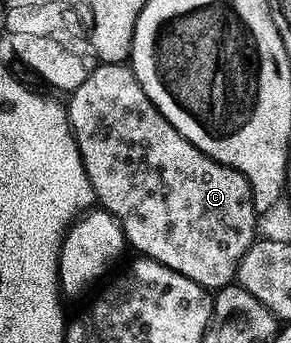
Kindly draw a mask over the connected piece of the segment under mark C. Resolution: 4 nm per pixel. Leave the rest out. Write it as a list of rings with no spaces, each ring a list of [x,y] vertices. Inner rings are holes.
[[[104,62],[95,65],[89,71],[84,82],[72,91],[68,99],[70,99],[70,102],[68,101],[70,130],[73,132],[76,144],[80,148],[84,172],[88,172],[88,180],[94,189],[97,205],[101,209],[108,211],[118,222],[118,226],[122,230],[122,237],[128,243],[129,249],[131,246],[132,249],[138,250],[134,252],[137,252],[141,257],[156,260],[160,264],[180,272],[180,276],[188,276],[188,280],[200,284],[208,292],[217,292],[223,286],[231,285],[238,273],[238,262],[244,256],[247,248],[256,241],[254,193],[244,175],[232,168],[228,168],[224,164],[220,164],[216,160],[212,160],[188,140],[184,140],[184,136],[180,136],[180,132],[176,132],[176,128],[172,128],[172,124],[168,124],[168,120],[164,120],[164,116],[152,104],[152,100],[148,100],[144,88],[140,88],[140,84],[129,65],[121,62]]]

